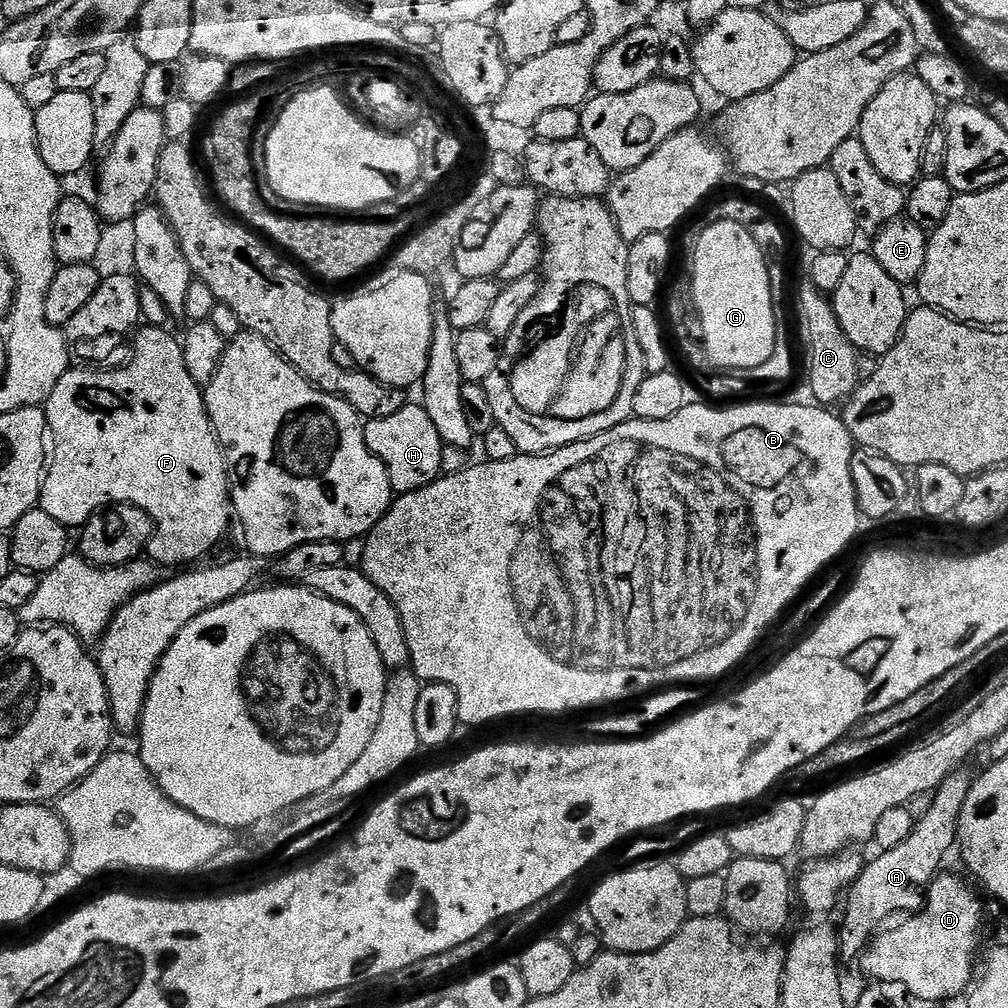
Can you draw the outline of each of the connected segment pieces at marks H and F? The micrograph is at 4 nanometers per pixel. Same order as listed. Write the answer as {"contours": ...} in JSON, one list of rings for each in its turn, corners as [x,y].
{"contours":[[[[405,403],[404,408],[398,410],[398,414],[390,414],[390,418],[367,421],[364,424],[364,437],[368,449],[386,466],[393,493],[422,490],[440,479],[446,445],[434,422],[430,422],[430,414],[426,414],[419,403]]],[[[141,327],[134,336],[132,357],[128,359],[128,363],[123,368],[85,370],[80,366],[73,367],[58,382],[58,386],[54,386],[54,394],[50,394],[50,398],[46,402],[46,411],[48,413],[48,431],[51,439],[56,439],[57,444],[56,465],[53,468],[51,465],[47,469],[44,483],[40,489],[38,506],[46,514],[50,514],[50,518],[54,518],[69,530],[80,530],[101,510],[107,510],[118,504],[138,506],[142,510],[146,510],[146,514],[152,519],[154,525],[152,540],[148,543],[146,549],[147,559],[161,569],[163,569],[162,567],[176,568],[172,570],[180,570],[185,566],[195,565],[192,563],[195,560],[202,559],[227,534],[228,523],[233,523],[234,520],[228,463],[224,461],[224,451],[220,448],[212,419],[208,417],[201,385],[196,384],[194,378],[190,378],[190,370],[186,370],[183,343],[177,337],[175,340],[166,329]]]]}

